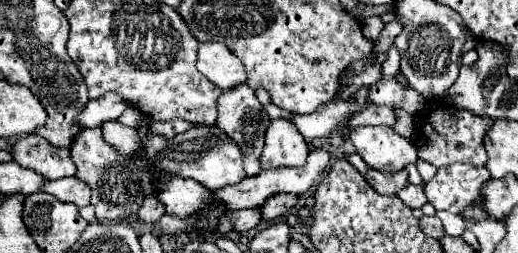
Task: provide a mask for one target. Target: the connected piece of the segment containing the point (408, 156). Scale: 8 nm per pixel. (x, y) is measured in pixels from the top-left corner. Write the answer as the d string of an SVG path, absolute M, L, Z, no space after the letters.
M356 126L350 130L350 140L362 160L374 170L394 172L418 160L416 146L398 136L390 126Z

